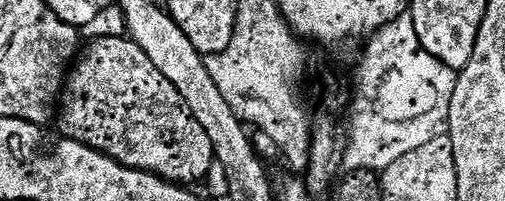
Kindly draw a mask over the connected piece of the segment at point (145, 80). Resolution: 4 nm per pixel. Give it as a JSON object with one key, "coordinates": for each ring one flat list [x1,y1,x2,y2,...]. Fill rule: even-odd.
{"coordinates":[[130,37,92,38,87,44,85,51,88,51,88,55,84,54,74,64,61,95,61,106,57,111,58,134,84,143,121,165,138,171,148,171,151,175,170,180,171,183,195,185,191,183,198,179,206,180,217,163,213,142,187,108,186,101,172,81,149,61,144,49]]}

